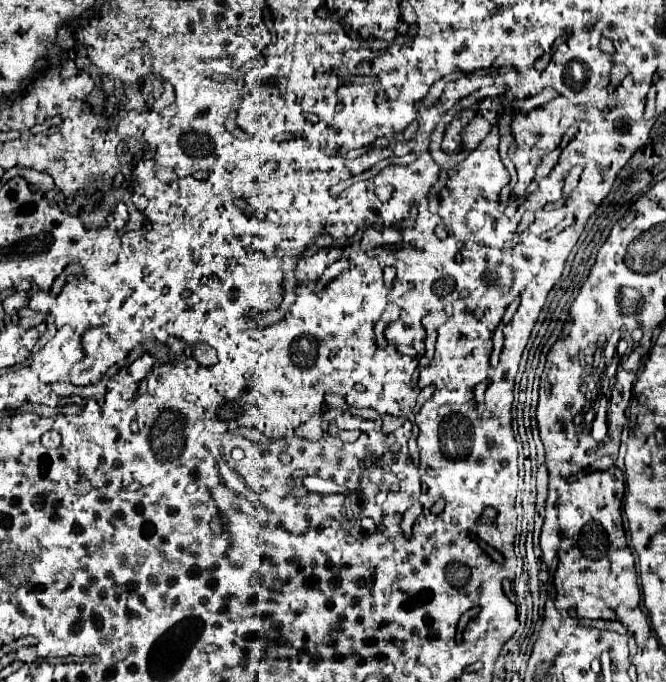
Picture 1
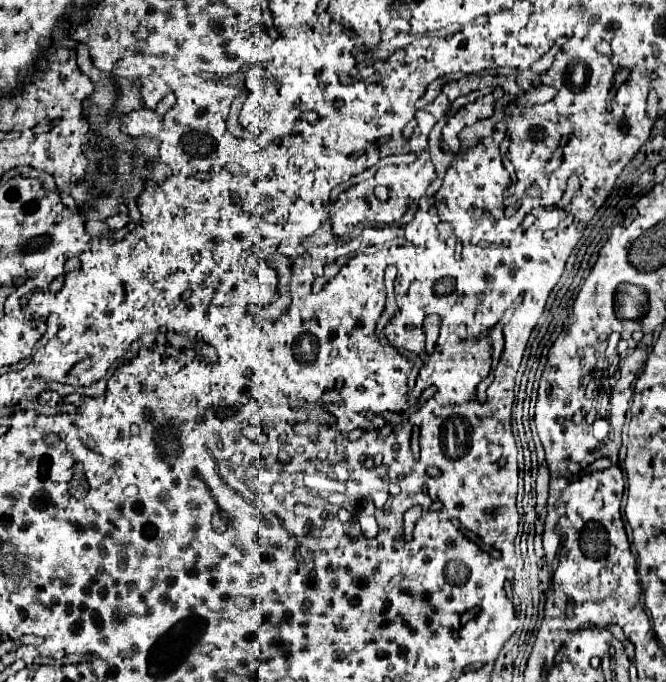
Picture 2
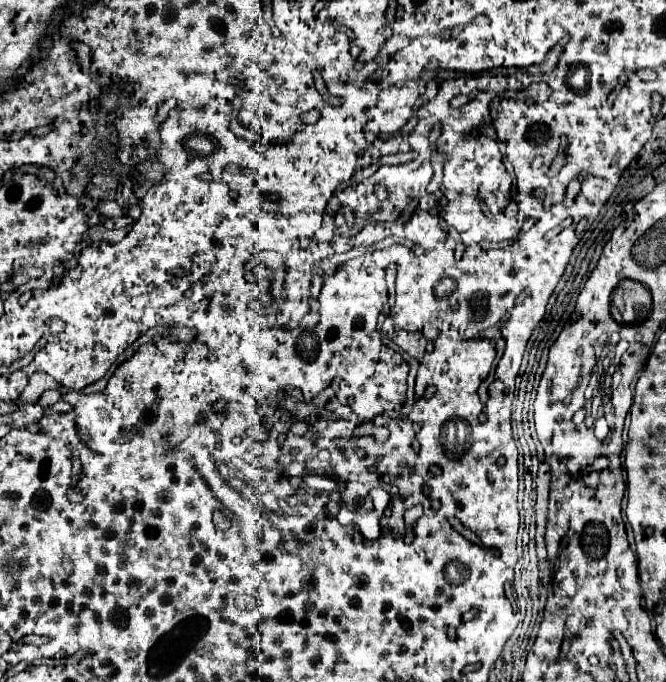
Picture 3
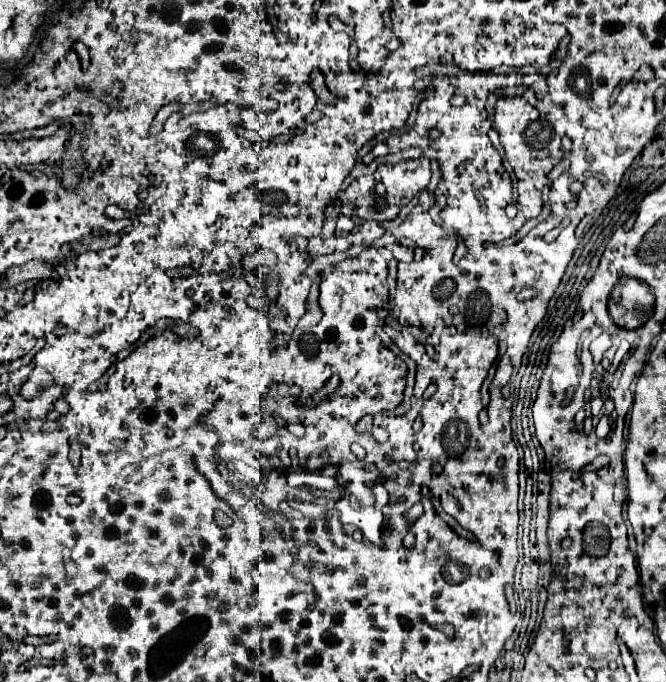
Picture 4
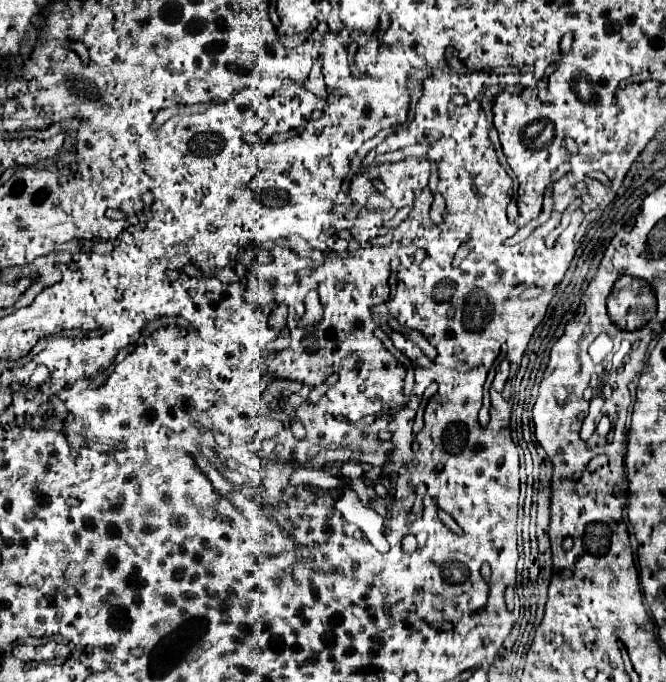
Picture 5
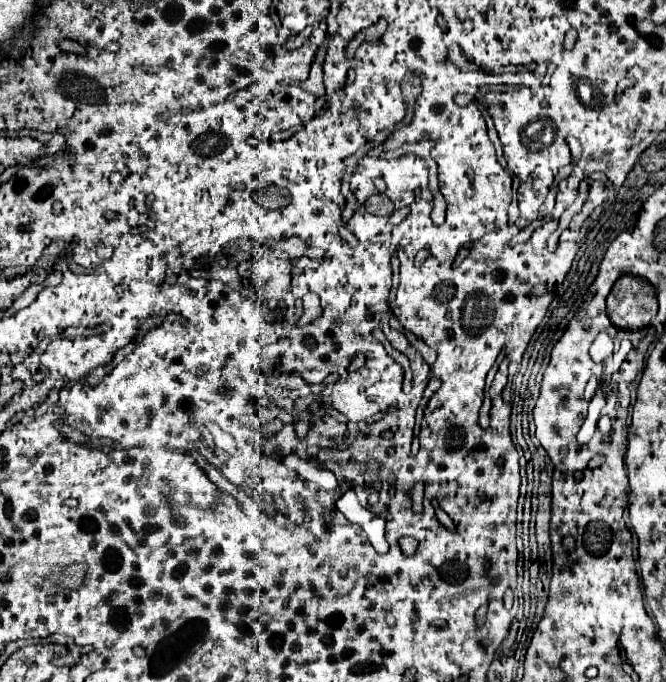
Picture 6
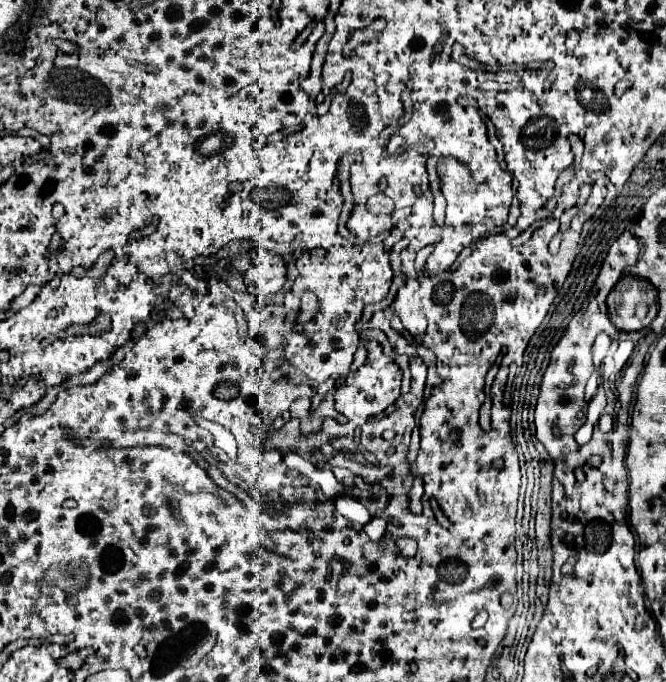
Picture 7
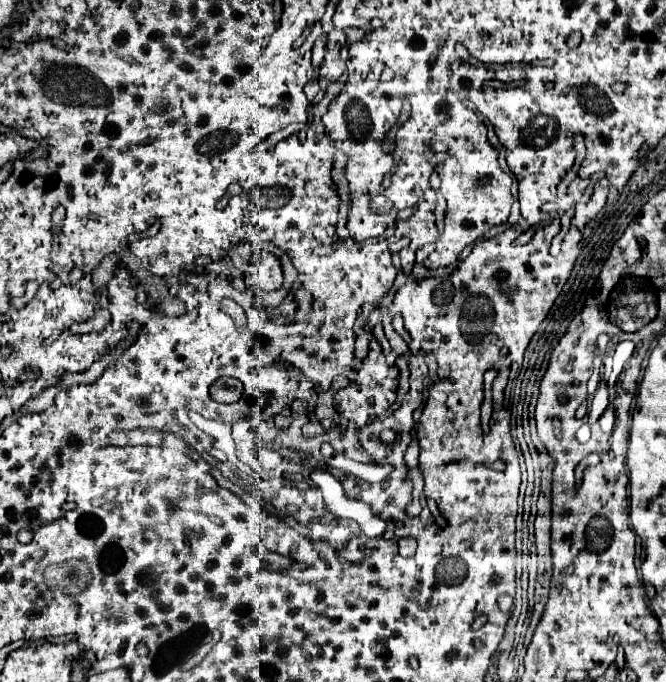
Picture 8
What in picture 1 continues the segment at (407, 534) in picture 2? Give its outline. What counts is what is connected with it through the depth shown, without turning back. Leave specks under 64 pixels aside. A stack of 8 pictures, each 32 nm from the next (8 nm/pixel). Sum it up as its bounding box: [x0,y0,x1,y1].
[400,501,422,539]

